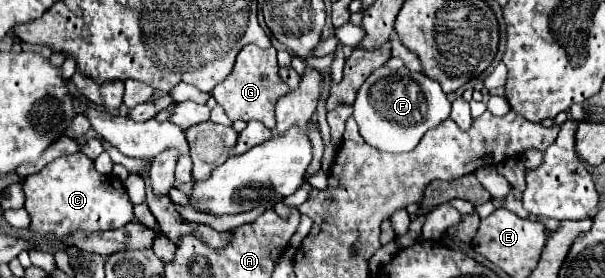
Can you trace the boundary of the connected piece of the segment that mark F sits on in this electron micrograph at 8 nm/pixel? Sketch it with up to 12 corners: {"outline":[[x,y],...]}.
{"outline":[[381,66],[353,104],[381,152],[413,150],[449,118],[435,80]]}

